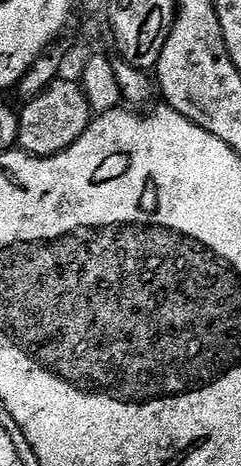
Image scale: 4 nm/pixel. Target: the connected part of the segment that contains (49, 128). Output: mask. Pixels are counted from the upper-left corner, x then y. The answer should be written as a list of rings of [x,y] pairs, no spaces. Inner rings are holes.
[[[67,78],[46,86],[42,94],[27,101],[23,107],[19,109],[18,148],[29,156],[56,156],[59,152],[65,152],[70,145],[78,142],[78,138],[82,138],[94,119],[93,110],[88,104],[88,93],[77,81],[75,84]]]

